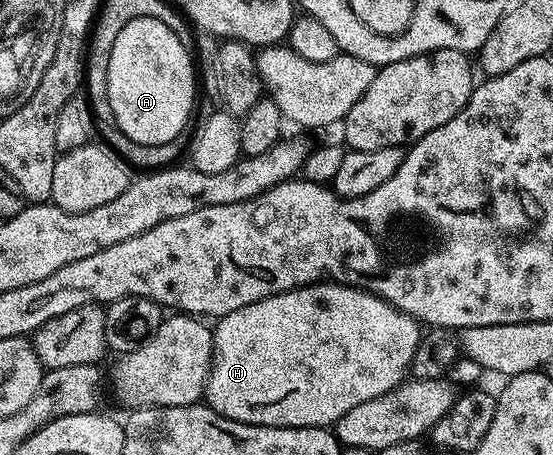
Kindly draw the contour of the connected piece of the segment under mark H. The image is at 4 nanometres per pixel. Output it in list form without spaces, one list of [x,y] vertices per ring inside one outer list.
[[[333,282],[308,284],[304,288],[294,288],[290,292],[281,292],[260,302],[252,302],[240,310],[232,310],[232,314],[221,317],[215,324],[218,325],[213,325],[212,328],[214,357],[210,359],[210,373],[206,378],[205,403],[216,414],[229,420],[259,424],[269,428],[325,428],[337,424],[341,416],[352,410],[352,406],[360,406],[360,402],[368,402],[371,398],[380,398],[380,394],[388,394],[388,390],[402,383],[407,375],[412,354],[416,354],[418,345],[424,339],[419,321],[402,314],[397,308],[391,307],[386,300],[379,296],[371,296],[359,288],[347,288]]]

